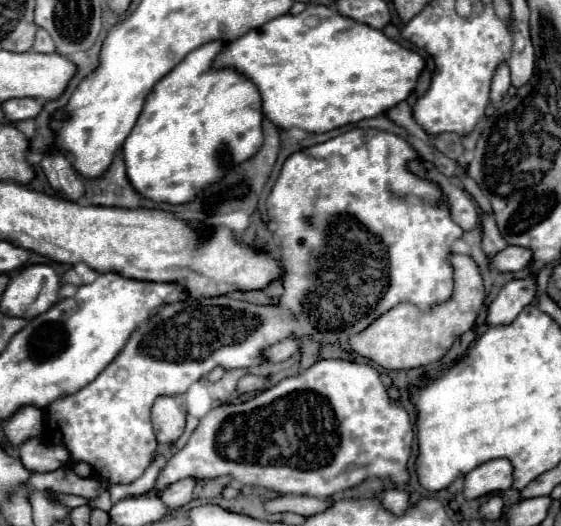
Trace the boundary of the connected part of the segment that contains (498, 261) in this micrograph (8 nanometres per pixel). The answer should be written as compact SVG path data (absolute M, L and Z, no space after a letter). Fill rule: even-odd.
M509 245L507 249L503 249L501 253L497 253L497 257L491 259L491 269L495 271L521 271L523 267L527 267L533 259L531 249L527 247L519 247L519 245Z

